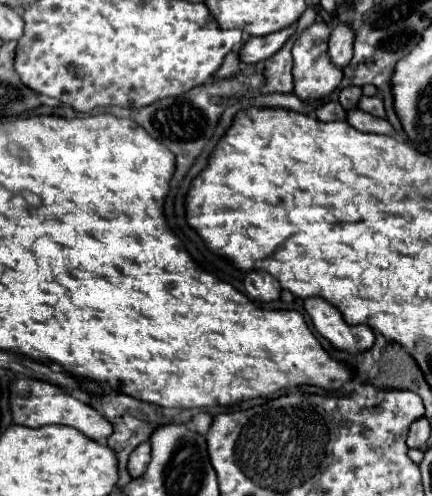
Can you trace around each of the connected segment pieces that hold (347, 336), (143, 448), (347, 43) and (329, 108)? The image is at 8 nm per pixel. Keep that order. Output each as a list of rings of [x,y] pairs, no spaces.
[[[322,297],[304,299],[304,309],[312,317],[316,331],[326,337],[334,347],[358,353],[374,343],[374,331],[368,325],[348,325],[340,311]]]
[[[142,443],[142,445],[138,445],[138,449],[132,453],[132,457],[130,457],[130,461],[128,461],[128,471],[130,471],[132,477],[142,477],[142,475],[144,475],[144,471],[148,469],[148,463],[150,463],[150,459],[152,459],[150,451],[152,451],[150,443]]]
[[[346,25],[334,27],[328,41],[328,55],[336,67],[344,69],[352,59],[352,41],[354,41],[354,33]]]
[[[328,101],[316,109],[320,121],[346,121],[346,111],[338,101]]]

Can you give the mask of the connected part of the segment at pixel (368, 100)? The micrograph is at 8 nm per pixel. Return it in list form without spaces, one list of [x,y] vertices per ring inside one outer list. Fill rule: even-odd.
[[[362,97],[360,109],[362,109],[362,111],[368,111],[368,113],[372,113],[374,117],[380,117],[380,119],[386,117],[386,109],[384,109],[384,103],[382,103],[380,97]]]

